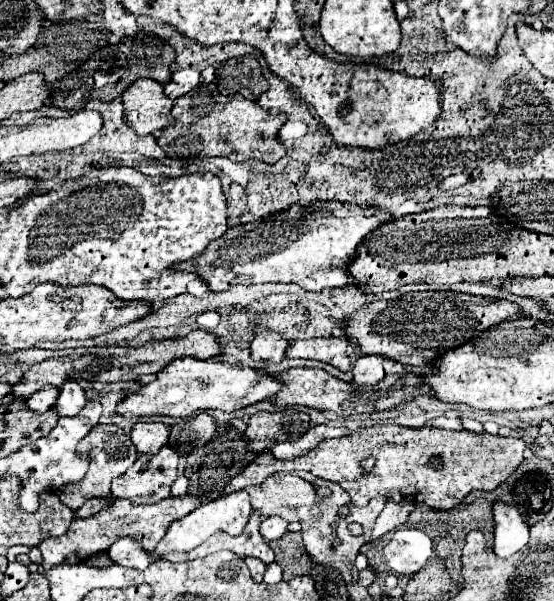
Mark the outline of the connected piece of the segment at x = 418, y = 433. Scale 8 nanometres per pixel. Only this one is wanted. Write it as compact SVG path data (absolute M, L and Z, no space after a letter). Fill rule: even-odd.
M381 423L339 439L327 439L293 461L281 461L271 453L261 453L243 469L243 473L227 483L223 493L227 495L245 489L247 485L259 485L273 473L311 471L325 481L339 483L357 507L367 505L375 495L385 495L399 505L421 501L433 509L453 509L471 491L497 489L521 465L523 451L525 441L513 437L493 437L489 433L475 435L471 431L445 431L433 427L409 429L395 423ZM365 457L375 457L377 461L375 469L367 475L359 465Z

